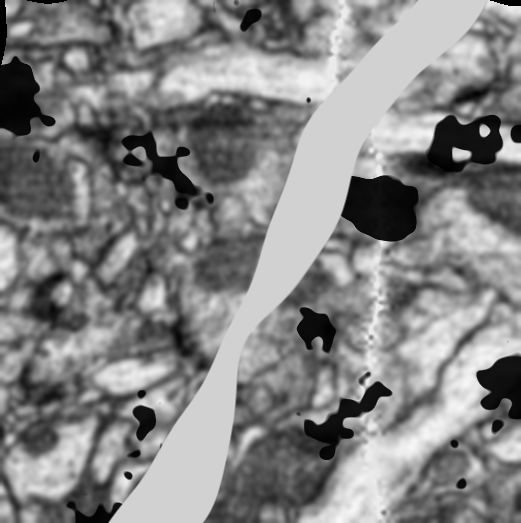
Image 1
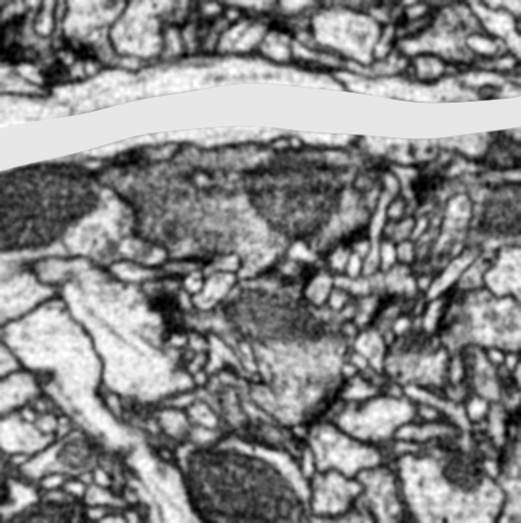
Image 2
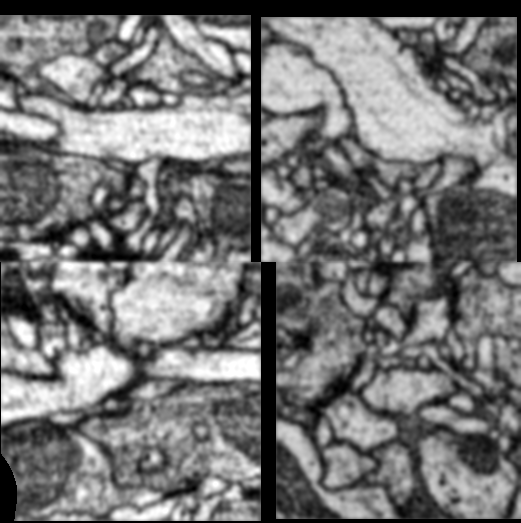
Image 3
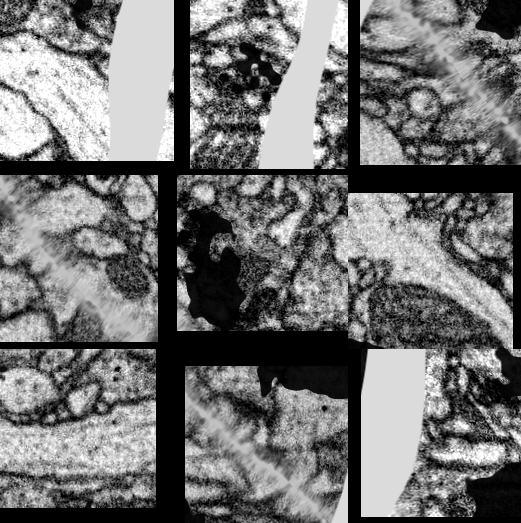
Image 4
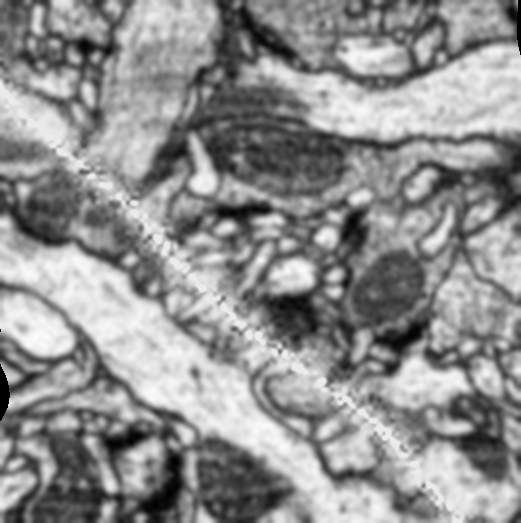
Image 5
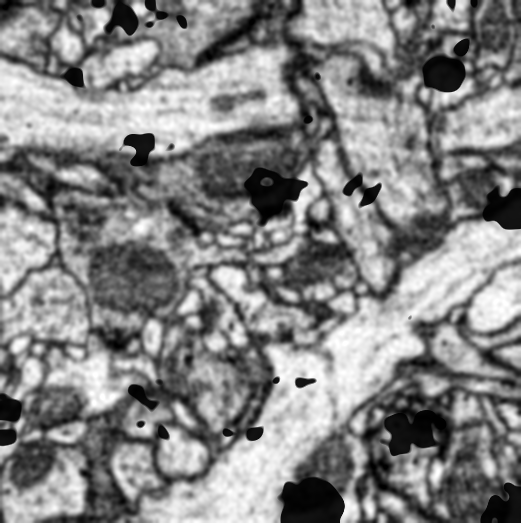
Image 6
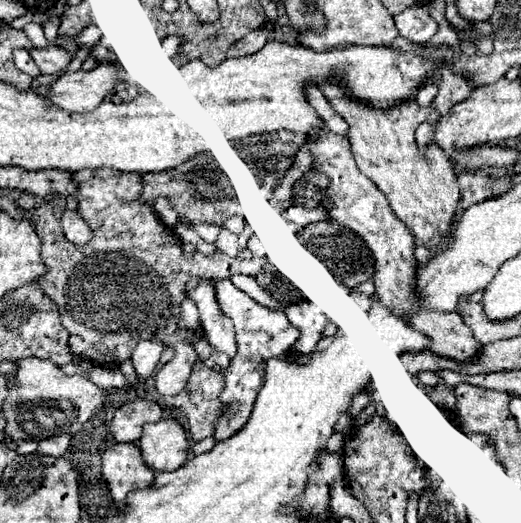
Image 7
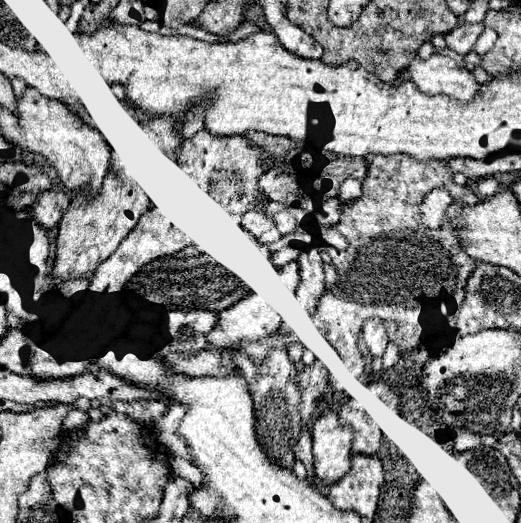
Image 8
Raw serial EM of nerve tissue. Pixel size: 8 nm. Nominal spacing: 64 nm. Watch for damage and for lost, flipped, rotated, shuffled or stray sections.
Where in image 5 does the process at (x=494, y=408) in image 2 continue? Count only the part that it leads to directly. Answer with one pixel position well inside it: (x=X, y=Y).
(x=514, y=438)

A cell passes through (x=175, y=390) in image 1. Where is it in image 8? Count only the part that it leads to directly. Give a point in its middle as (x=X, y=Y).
(x=368, y=435)

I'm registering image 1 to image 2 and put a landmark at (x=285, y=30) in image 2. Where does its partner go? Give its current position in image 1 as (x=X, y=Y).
(x=207, y=24)

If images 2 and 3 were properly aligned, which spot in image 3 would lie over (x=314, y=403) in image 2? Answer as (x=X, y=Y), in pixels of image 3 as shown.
(x=337, y=374)

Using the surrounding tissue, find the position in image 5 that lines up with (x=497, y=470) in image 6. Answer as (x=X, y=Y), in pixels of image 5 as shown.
(x=40, y=484)

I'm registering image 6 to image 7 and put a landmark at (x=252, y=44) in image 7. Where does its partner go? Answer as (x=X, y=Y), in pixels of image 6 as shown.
(x=231, y=44)

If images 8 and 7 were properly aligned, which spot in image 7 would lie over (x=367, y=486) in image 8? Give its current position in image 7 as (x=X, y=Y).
(x=120, y=469)

